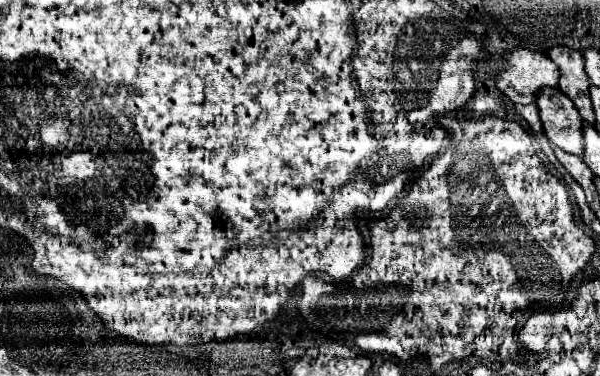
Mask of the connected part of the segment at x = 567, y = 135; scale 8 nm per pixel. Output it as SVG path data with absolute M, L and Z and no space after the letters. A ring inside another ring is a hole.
M545 86L535 94L535 104L547 138L565 152L579 156L583 152L583 136L579 132L583 120L573 102L563 92Z

